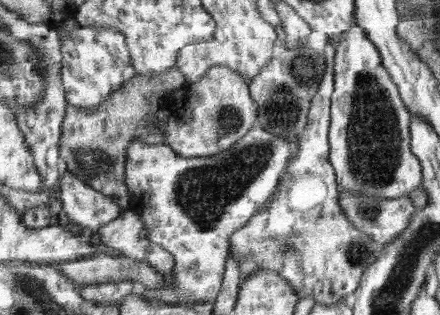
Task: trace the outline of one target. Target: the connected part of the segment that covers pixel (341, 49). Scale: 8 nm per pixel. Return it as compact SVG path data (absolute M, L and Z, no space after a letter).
M357 24L343 34L338 44L335 63L335 92L330 124L330 161L334 164L340 190L360 192L375 198L409 197L424 182L422 162L412 149L412 113L406 108L398 83L383 65L378 47L367 31Z

